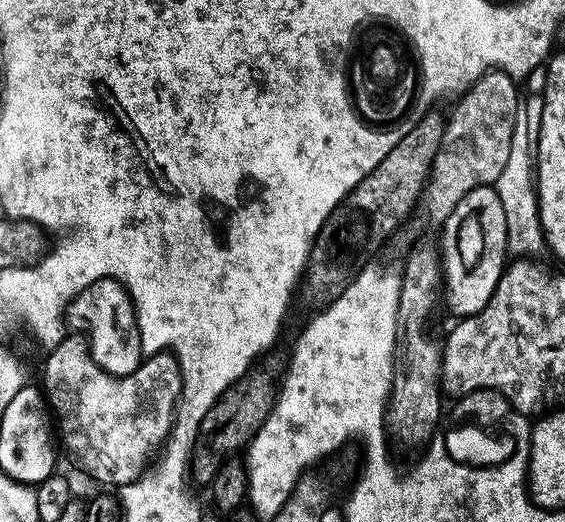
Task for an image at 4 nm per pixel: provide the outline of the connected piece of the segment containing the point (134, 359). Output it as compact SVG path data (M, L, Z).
M99 278L89 282L84 291L74 295L66 309L67 325L73 326L81 335L88 334L86 342L89 354L100 368L108 374L133 374L142 361L140 339L135 335L135 310L128 291L120 282L112 278Z

